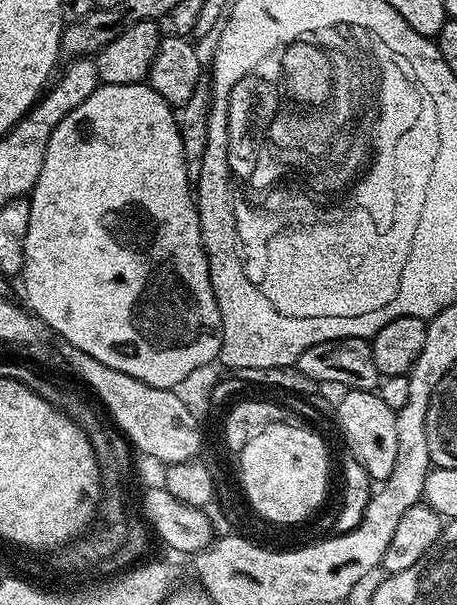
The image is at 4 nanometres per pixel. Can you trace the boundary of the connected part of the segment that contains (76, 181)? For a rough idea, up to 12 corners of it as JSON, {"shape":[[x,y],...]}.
{"shape":[[101,84],[49,136],[21,281],[153,388],[223,325],[176,111]]}

